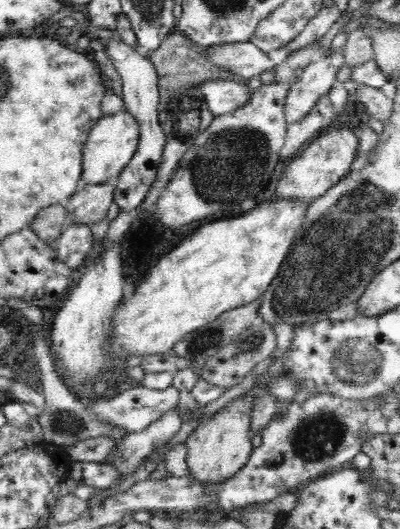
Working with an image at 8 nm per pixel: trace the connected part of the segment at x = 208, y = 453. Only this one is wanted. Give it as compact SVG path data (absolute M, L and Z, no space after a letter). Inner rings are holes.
M242 394L228 402L208 420L204 420L188 436L186 444L186 464L188 475L203 485L224 483L246 465L255 448L250 439L250 419L252 419L252 400Z

